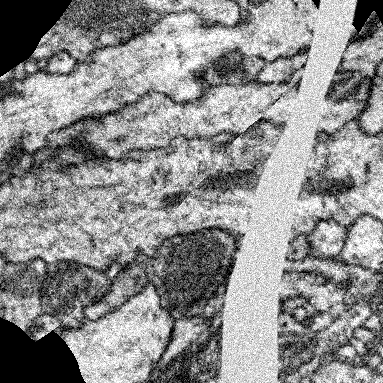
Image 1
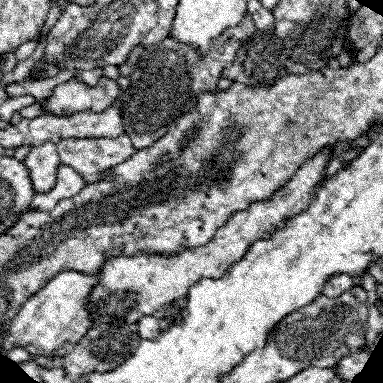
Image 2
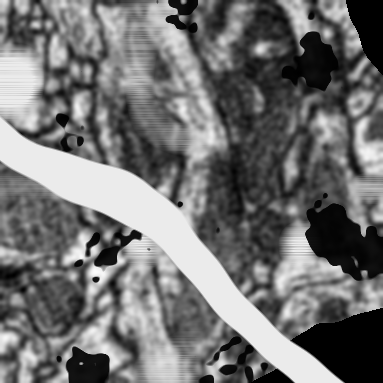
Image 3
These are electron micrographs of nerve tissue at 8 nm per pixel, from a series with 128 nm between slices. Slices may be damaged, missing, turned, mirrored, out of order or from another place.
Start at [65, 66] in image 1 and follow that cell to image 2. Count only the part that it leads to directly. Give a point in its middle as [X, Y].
[336, 284]

